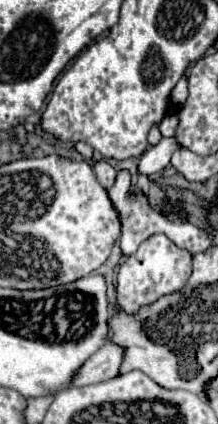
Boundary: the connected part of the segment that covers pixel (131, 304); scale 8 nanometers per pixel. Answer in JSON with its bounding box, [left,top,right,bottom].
[117,234,191,312]

